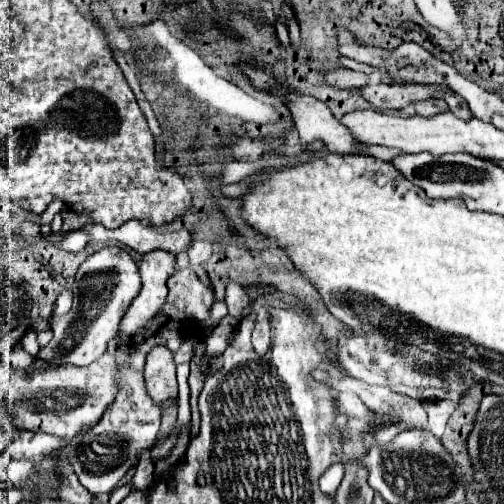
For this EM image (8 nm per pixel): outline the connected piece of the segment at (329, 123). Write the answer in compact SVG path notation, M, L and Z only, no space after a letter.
M290 96L288 106L296 118L296 130L302 144L322 140L334 154L352 154L356 140L352 134L332 116L328 106L310 96Z

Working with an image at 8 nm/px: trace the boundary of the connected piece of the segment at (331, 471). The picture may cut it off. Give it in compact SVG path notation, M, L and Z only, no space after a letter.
M342 463L332 465L319 478L319 488L325 494L334 495L337 491L345 472L345 466Z

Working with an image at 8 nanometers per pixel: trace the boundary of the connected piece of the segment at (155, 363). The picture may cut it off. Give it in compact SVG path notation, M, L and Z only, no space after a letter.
M154 346L148 352L144 378L152 396L172 396L172 390L176 390L176 366L166 346Z

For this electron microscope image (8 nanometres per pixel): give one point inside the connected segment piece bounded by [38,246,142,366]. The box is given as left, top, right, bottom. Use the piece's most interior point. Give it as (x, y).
(105, 285)

